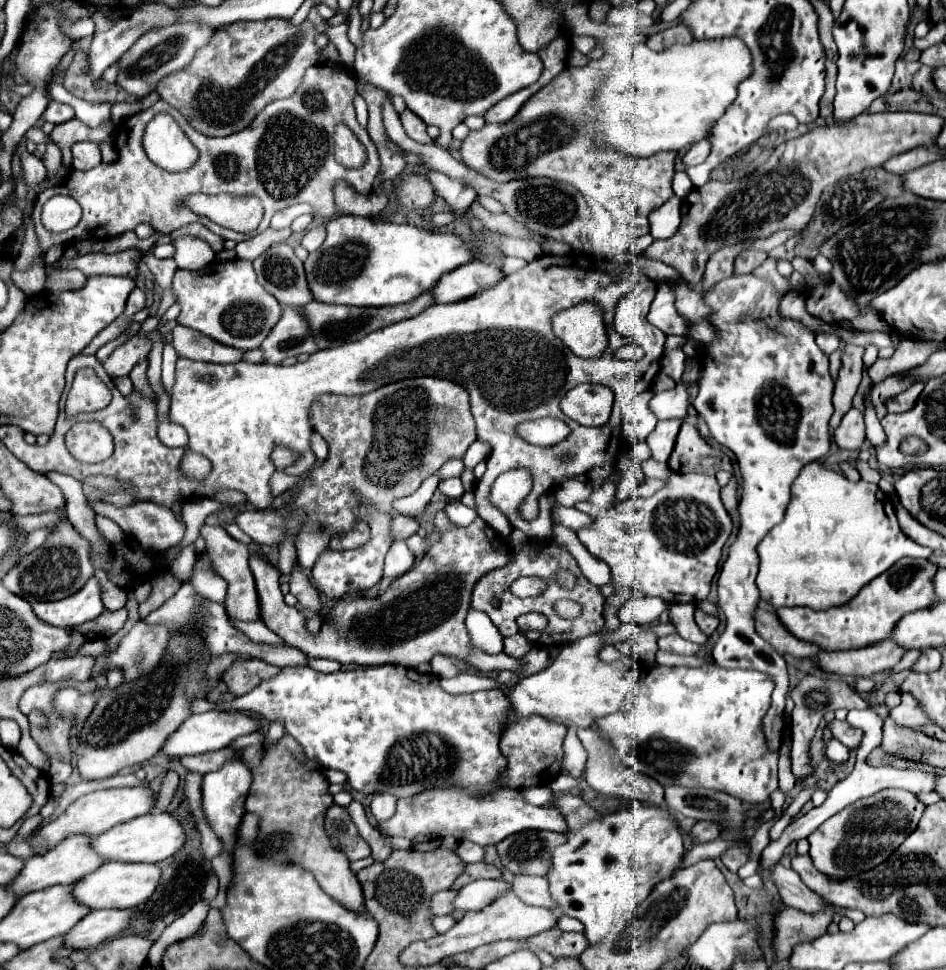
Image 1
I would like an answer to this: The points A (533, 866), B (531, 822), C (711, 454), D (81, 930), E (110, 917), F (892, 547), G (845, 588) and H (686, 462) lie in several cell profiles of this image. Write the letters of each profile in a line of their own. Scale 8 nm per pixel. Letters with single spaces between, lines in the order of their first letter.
A
B
C H
D E
F G

